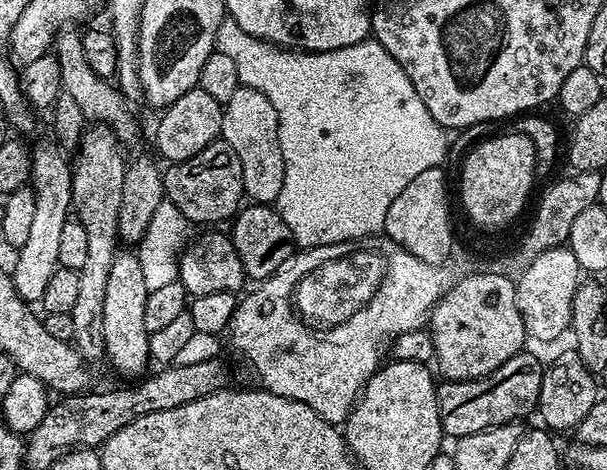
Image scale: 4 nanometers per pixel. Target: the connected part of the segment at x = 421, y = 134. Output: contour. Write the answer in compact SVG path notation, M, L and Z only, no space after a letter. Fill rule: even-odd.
M227 17L222 20L218 30L216 47L228 57L232 57L233 63L238 66L242 86L260 89L264 93L264 97L268 97L268 101L272 101L272 105L276 109L278 132L280 133L280 153L284 153L284 189L280 189L276 210L280 213L284 225L288 225L295 244L299 248L323 247L333 243L352 243L355 239L366 239L370 235L379 234L386 225L388 205L392 205L392 201L396 201L400 189L404 189L404 185L408 185L408 181L420 177L420 173L424 173L424 169L442 167L445 164L447 132L434 120L432 113L428 113L428 105L424 105L424 101L420 101L420 93L416 93L412 81L408 81L408 73L404 73L404 69L398 64L396 57L392 57L392 53L388 53L388 49L384 49L384 45L380 45L377 39L367 37L356 45L348 45L344 49L332 49L331 51L295 51L278 47L274 43L257 39L252 35L246 35L244 29L240 29L240 25L236 25L234 19Z

